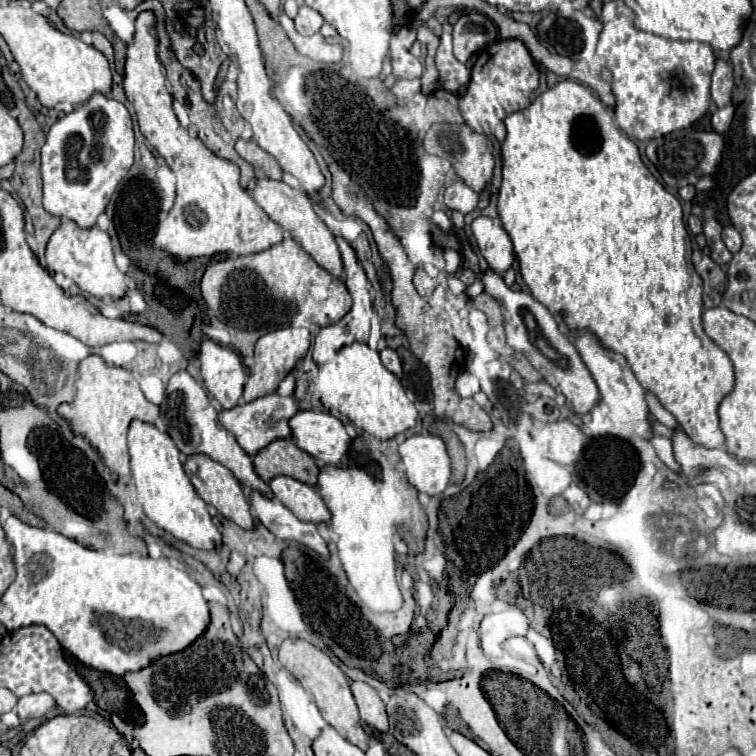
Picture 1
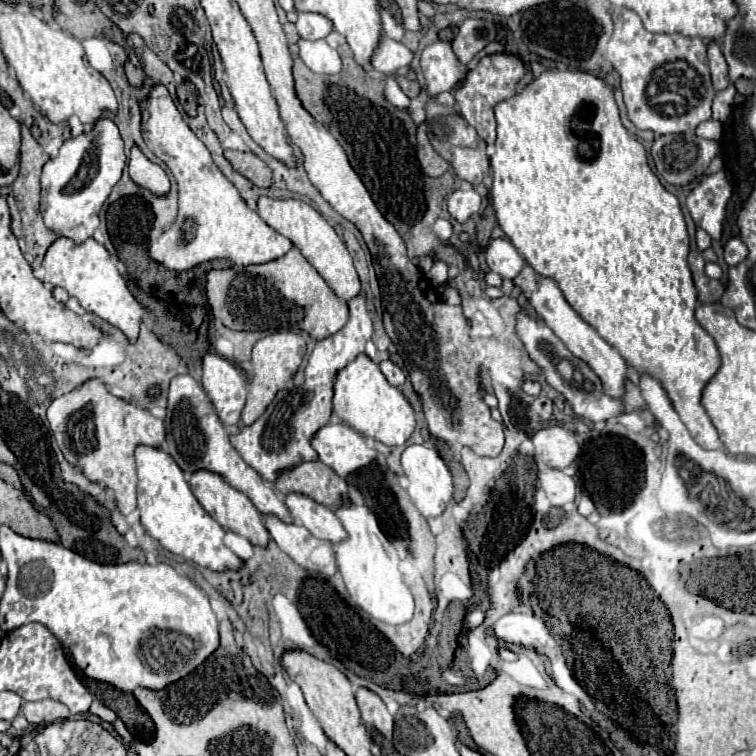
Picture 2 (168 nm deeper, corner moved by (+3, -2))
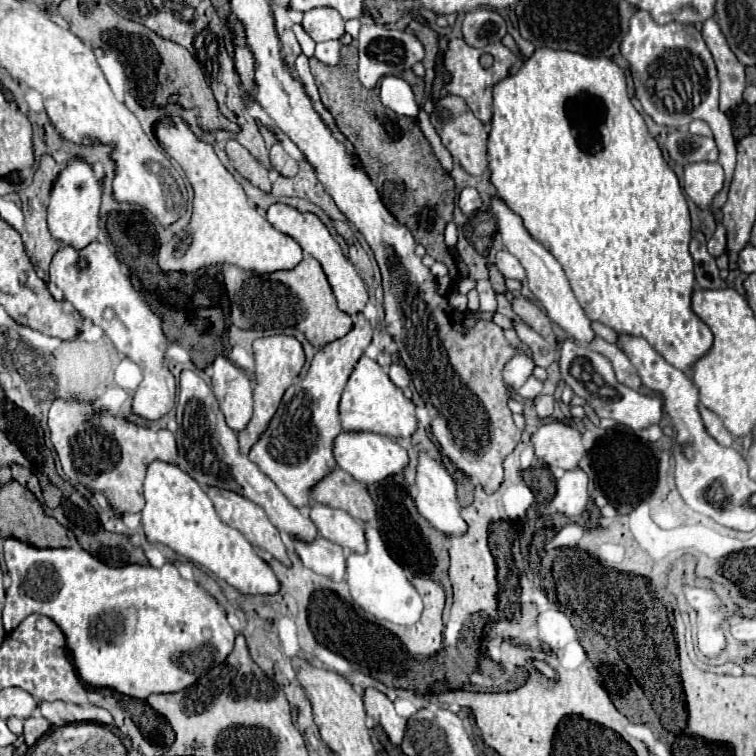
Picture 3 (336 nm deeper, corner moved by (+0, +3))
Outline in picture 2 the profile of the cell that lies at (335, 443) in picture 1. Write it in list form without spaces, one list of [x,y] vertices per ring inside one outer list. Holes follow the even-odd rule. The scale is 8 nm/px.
[[[328,423],[322,427],[314,435],[312,447],[318,451],[320,461],[340,477],[348,477],[378,459],[378,453],[366,445],[366,439],[344,423]]]

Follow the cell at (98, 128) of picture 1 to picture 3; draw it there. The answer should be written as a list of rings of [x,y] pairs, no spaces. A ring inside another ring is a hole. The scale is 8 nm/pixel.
[[[73,158],[57,176],[49,196],[49,232],[55,240],[73,246],[75,250],[85,248],[97,238],[99,232],[99,206],[101,206],[103,186],[95,178],[93,168],[83,158]]]

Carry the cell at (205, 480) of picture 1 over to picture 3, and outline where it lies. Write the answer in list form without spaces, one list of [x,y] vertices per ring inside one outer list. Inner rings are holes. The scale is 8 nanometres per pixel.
[[[209,486],[207,496],[211,498],[219,518],[225,524],[229,524],[231,528],[237,528],[253,546],[267,550],[279,562],[287,566],[291,564],[285,554],[285,546],[281,542],[279,530],[271,524],[271,520],[267,518],[261,506],[257,506],[255,502],[251,502],[249,498],[237,492],[217,488],[217,486]]]

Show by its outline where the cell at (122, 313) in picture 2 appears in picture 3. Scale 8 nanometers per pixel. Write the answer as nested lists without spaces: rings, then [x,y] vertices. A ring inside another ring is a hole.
[[[91,242],[81,250],[63,246],[51,260],[49,282],[61,288],[65,300],[69,300],[83,318],[99,324],[115,348],[143,370],[143,382],[133,398],[133,412],[147,420],[157,420],[167,414],[175,404],[175,378],[163,364],[165,358],[159,348],[165,342],[161,320],[143,302],[141,293],[131,286],[129,276],[121,272],[121,263],[111,246],[101,242]]]

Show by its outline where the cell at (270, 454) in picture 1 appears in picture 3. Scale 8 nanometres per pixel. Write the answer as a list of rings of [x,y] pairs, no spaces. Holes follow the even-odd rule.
[[[335,468],[325,478],[321,478],[311,488],[311,498],[331,508],[345,510],[363,522],[371,522],[375,518],[375,504],[367,488],[341,468]]]

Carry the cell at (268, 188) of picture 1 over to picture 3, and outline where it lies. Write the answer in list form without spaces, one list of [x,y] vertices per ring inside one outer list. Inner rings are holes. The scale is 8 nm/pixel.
[[[275,202],[267,210],[267,220],[269,220],[269,224],[273,228],[277,228],[283,234],[289,234],[295,242],[299,242],[299,246],[303,248],[303,252],[307,252],[309,256],[313,256],[323,266],[323,270],[327,274],[327,280],[329,280],[329,284],[333,288],[333,294],[337,298],[337,304],[339,304],[339,308],[343,312],[355,316],[357,312],[361,312],[365,306],[368,306],[369,294],[363,278],[357,274],[357,270],[349,262],[349,258],[343,254],[343,248],[331,236],[331,232],[327,230],[327,226],[313,212],[299,212],[293,206]]]

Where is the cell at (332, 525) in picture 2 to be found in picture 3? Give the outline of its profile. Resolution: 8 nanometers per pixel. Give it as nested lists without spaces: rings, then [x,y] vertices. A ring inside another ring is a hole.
[[[311,502],[309,518],[317,526],[317,534],[343,546],[349,552],[363,554],[365,552],[365,536],[363,524],[351,518],[345,510],[337,510],[319,502]]]

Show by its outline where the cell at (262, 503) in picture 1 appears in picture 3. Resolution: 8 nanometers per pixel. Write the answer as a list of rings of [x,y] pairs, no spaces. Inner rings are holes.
[[[317,536],[311,542],[293,538],[293,544],[295,544],[295,552],[299,554],[305,568],[309,568],[317,574],[323,574],[335,582],[343,580],[347,554],[341,546],[337,546],[335,542],[329,542],[321,536]]]

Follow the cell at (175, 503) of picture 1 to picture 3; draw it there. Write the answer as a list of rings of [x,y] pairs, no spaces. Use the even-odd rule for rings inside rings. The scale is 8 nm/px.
[[[157,460],[147,466],[141,524],[149,542],[173,548],[177,554],[205,566],[243,594],[275,594],[279,590],[279,582],[269,564],[253,552],[253,546],[239,530],[227,526],[217,516],[205,490],[177,464]]]

